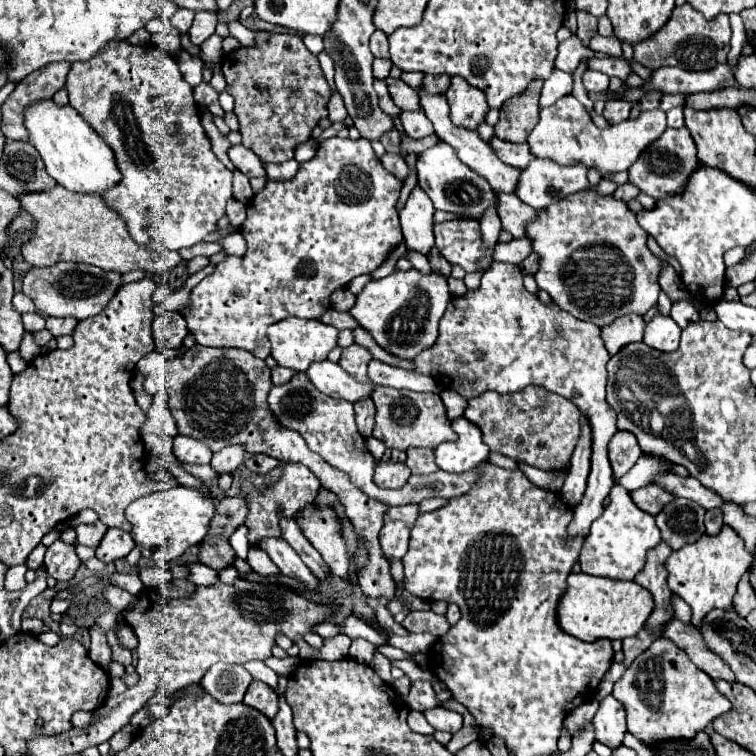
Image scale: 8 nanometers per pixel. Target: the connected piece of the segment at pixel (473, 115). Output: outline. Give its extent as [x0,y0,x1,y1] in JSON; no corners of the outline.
[444,78,490,130]

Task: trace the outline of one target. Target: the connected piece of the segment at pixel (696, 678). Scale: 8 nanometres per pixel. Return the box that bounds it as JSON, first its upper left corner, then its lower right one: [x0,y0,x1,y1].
[612,638,730,746]

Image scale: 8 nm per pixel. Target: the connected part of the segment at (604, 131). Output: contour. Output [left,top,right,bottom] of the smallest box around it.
[528,96,666,176]

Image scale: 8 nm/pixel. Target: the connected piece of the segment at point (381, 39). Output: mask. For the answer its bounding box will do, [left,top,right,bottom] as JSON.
[370,30,390,58]

